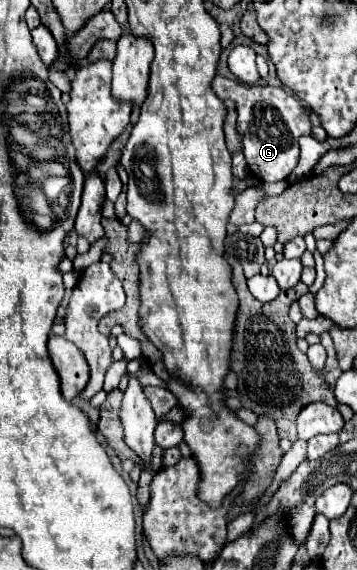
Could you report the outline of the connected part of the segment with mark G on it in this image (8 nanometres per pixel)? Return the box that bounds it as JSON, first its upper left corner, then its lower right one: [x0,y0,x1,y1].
[211,75,311,183]

